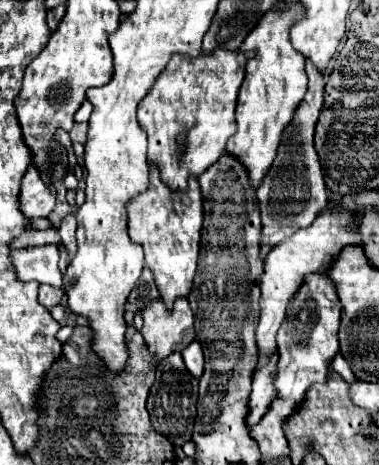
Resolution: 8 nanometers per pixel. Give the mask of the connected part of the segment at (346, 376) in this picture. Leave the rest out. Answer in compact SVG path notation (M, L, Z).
M341 354L335 356L335 360L333 360L333 370L335 370L345 382L349 382L349 384L355 382L355 376L353 376L353 372L349 370L349 364L345 362L345 358L343 358Z

